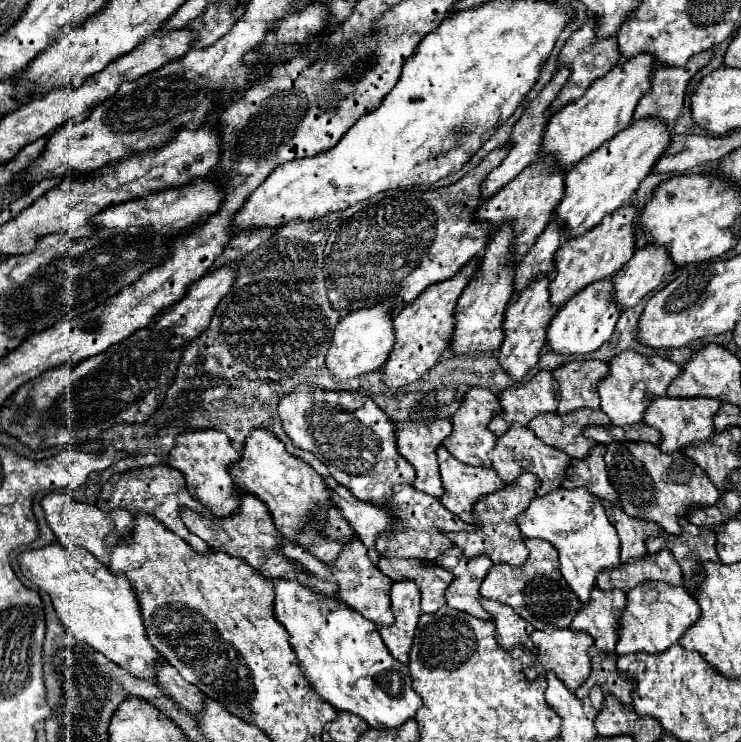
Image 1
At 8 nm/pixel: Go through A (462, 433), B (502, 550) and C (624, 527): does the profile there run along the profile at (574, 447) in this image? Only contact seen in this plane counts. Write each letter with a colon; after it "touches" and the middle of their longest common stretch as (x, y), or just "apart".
A: apart
B: apart
C: apart

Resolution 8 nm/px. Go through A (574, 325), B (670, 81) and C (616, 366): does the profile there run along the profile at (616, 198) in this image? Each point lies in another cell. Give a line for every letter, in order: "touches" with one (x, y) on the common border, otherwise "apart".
A: apart
B: touches (656, 116)
C: apart

